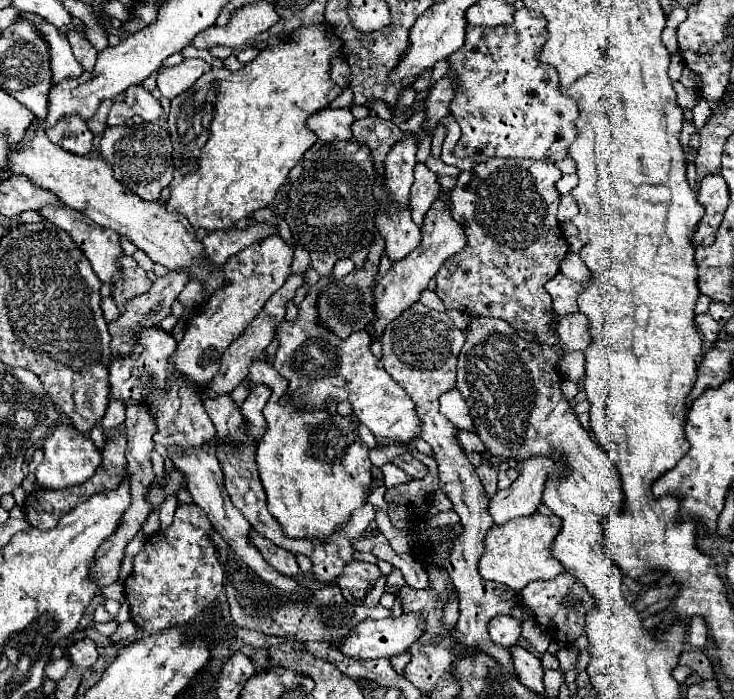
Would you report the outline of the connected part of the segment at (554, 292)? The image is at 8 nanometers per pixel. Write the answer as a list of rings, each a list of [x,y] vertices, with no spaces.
[[[557,273],[551,281],[545,283],[545,289],[553,297],[553,311],[557,317],[577,313],[577,295],[583,291],[583,285],[567,279],[563,273]]]

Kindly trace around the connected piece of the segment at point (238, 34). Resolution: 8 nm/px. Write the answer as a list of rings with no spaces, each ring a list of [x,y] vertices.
[[[255,1],[249,5],[243,5],[233,11],[229,23],[225,27],[209,27],[201,31],[193,39],[193,47],[197,49],[209,49],[211,45],[227,45],[227,47],[241,47],[243,43],[249,43],[255,35],[267,31],[271,25],[275,25],[279,15],[275,13],[273,5],[267,1]]]

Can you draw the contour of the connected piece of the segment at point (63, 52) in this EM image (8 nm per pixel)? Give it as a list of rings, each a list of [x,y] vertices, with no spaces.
[[[23,13],[19,21],[33,21],[45,41],[49,41],[49,53],[51,53],[51,71],[53,71],[53,81],[59,83],[63,79],[75,79],[83,75],[81,63],[73,57],[71,45],[67,37],[59,31],[53,29],[47,21],[41,21],[41,17],[33,17],[33,13]]]

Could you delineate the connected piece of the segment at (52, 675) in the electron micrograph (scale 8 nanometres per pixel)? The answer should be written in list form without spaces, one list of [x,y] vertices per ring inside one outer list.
[[[65,657],[53,659],[53,661],[47,661],[47,665],[45,665],[45,675],[47,675],[49,679],[57,681],[57,679],[61,679],[61,677],[67,673],[67,669],[69,669],[69,659],[65,659]]]

